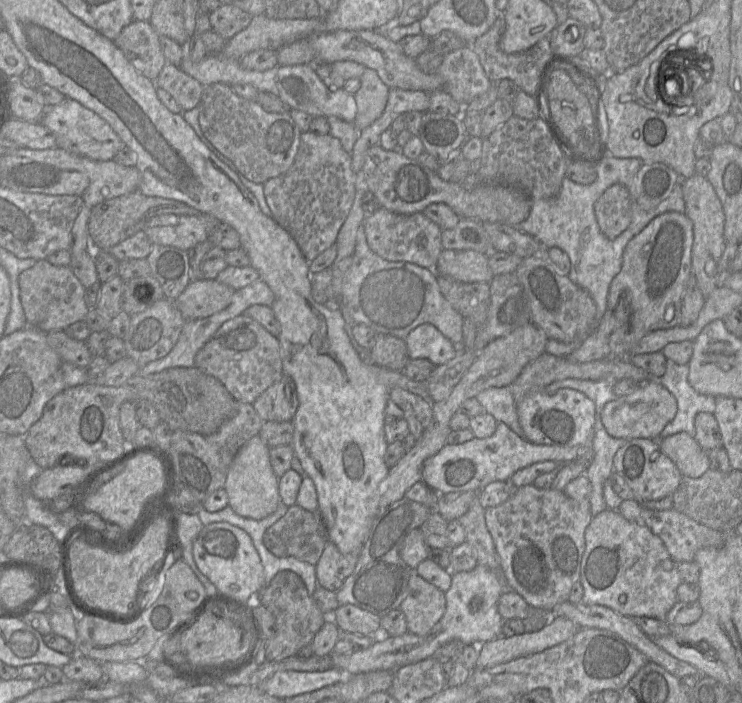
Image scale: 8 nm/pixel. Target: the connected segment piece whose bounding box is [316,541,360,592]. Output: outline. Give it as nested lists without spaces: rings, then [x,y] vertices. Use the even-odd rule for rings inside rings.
[[[328,542],[316,564],[317,583],[337,592],[353,573],[360,554],[342,554],[332,542]]]

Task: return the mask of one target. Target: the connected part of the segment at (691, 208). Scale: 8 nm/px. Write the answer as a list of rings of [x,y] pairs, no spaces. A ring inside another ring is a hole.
[[[695,173],[689,178],[681,179],[681,185],[686,206],[685,214],[693,223],[692,274],[696,277],[698,287],[706,298],[718,286],[722,286],[719,262],[726,247],[725,214],[721,201],[707,177]]]

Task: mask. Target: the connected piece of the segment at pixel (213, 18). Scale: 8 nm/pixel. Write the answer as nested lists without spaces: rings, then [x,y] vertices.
[[[223,4],[209,14],[209,22],[217,34],[225,40],[229,40],[245,29],[252,17],[236,6]]]

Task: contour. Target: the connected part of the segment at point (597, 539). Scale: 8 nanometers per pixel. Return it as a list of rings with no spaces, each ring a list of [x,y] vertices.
[[[606,509],[592,517],[585,530],[585,551],[581,560],[582,604],[602,605],[630,618],[664,620],[678,602],[677,588],[683,583],[680,573],[660,537],[646,526],[625,519],[618,511]]]

